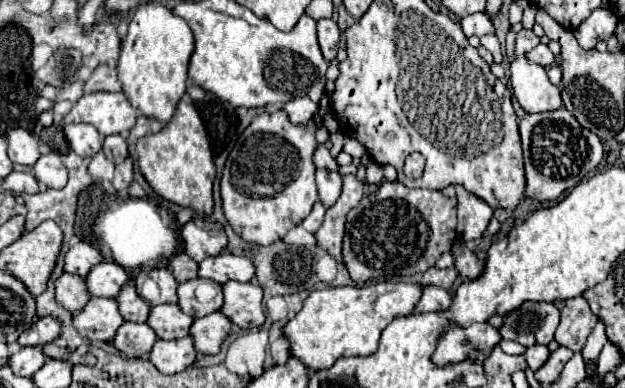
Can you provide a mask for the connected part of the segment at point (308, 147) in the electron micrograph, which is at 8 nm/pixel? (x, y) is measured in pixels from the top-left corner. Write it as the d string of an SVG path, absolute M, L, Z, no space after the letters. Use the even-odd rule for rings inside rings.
M283 110L273 114L265 112L257 116L247 130L239 136L233 152L227 158L223 178L221 178L221 198L223 198L223 212L229 220L231 228L247 242L253 244L273 244L281 240L287 230L301 224L305 216L309 216L313 204L319 200L317 186L315 186L315 166L313 166L313 152L315 152L315 122L307 122L301 126L293 126L287 120Z

